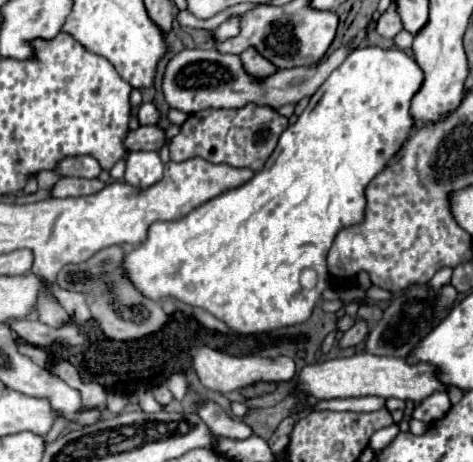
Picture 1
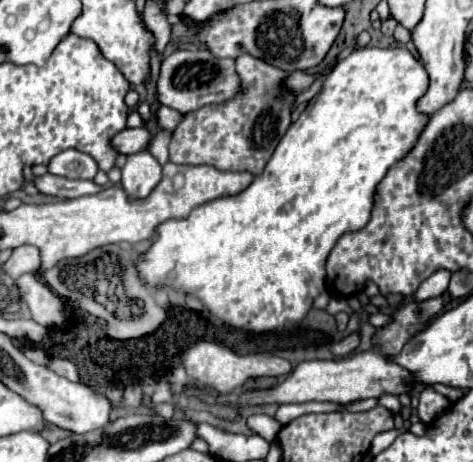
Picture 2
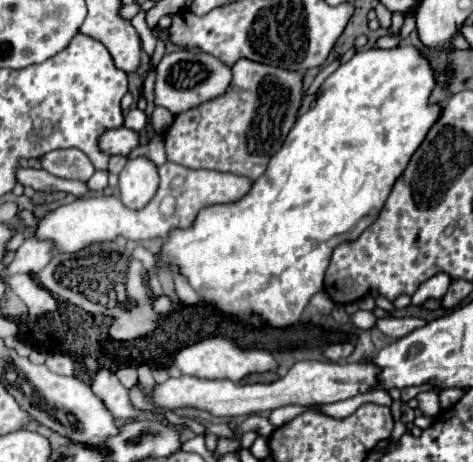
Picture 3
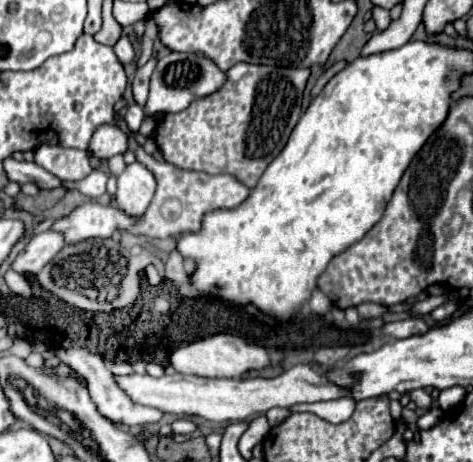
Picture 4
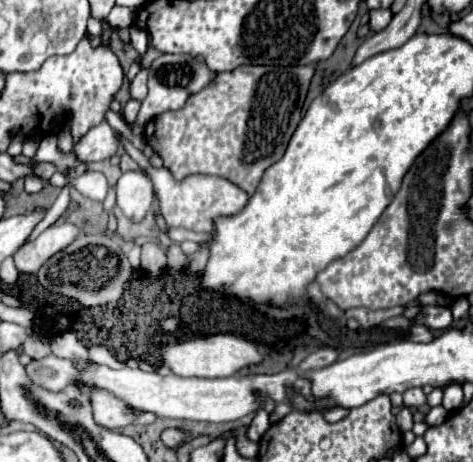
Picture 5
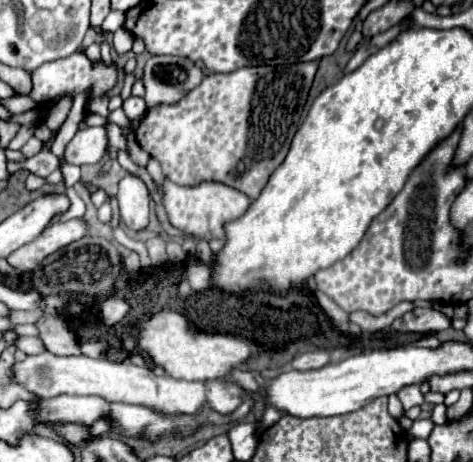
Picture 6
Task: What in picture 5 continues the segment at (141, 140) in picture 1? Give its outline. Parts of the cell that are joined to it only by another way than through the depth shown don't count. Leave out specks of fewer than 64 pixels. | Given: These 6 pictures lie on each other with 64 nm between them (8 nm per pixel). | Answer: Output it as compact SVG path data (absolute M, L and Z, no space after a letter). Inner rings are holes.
M108 122L98 124L96 128L90 128L86 136L78 144L74 144L74 152L84 162L98 162L112 158L120 148L118 134L110 128Z

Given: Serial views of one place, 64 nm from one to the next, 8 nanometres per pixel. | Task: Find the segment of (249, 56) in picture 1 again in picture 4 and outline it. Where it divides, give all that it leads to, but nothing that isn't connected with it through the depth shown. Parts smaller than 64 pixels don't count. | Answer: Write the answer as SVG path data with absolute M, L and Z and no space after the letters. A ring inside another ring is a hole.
M236 64L226 74L228 80L218 92L194 100L178 114L166 114L166 118L156 124L152 136L166 162L184 170L232 174L248 188L254 188L266 166L286 146L300 118L302 92L310 70ZM272 74L278 74L278 78L270 78Z

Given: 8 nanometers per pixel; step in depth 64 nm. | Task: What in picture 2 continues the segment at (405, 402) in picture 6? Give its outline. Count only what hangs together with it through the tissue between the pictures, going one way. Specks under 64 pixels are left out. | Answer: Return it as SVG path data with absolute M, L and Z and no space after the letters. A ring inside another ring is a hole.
M426 388L422 394L420 394L420 404L416 408L418 412L418 418L424 422L424 424L430 424L432 420L436 420L436 416L442 416L442 412L450 406L448 398L438 394L434 388Z

